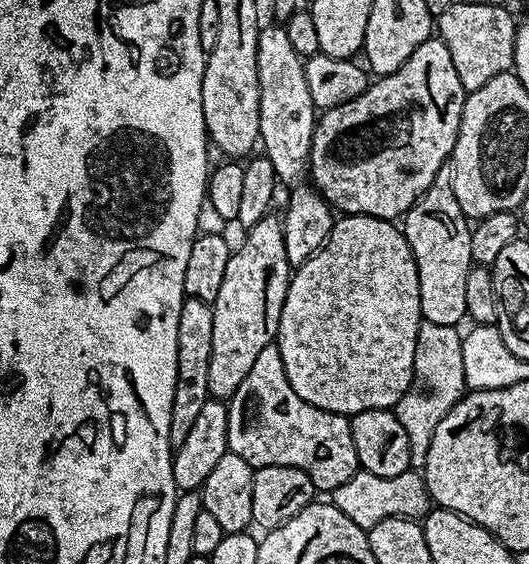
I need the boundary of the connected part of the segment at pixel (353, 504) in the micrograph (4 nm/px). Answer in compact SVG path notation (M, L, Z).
M359 470L343 486L339 486L331 493L331 502L337 509L342 510L365 531L374 528L385 518L405 516L409 519L420 519L428 512L431 501L425 489L422 475L410 470L394 476L393 479L379 478L370 472Z

